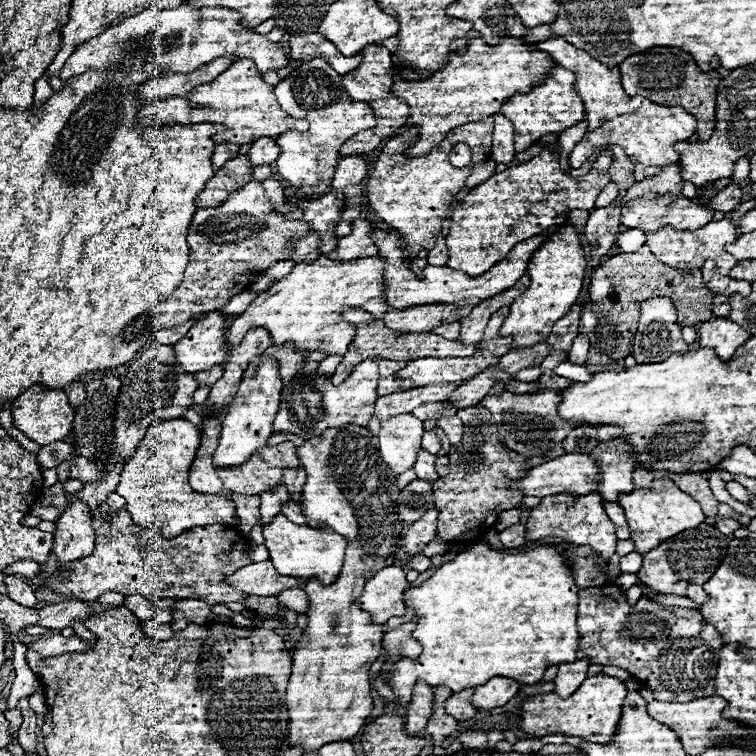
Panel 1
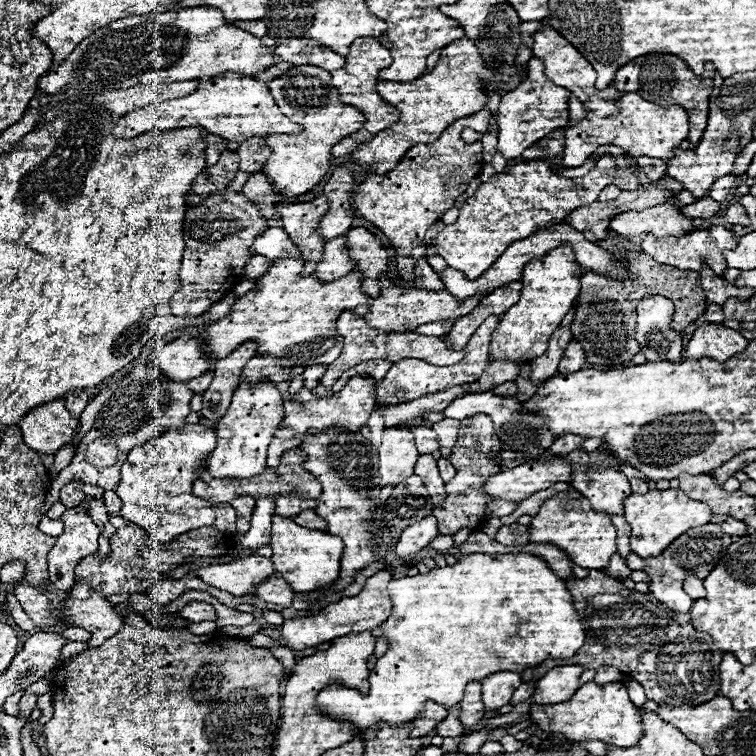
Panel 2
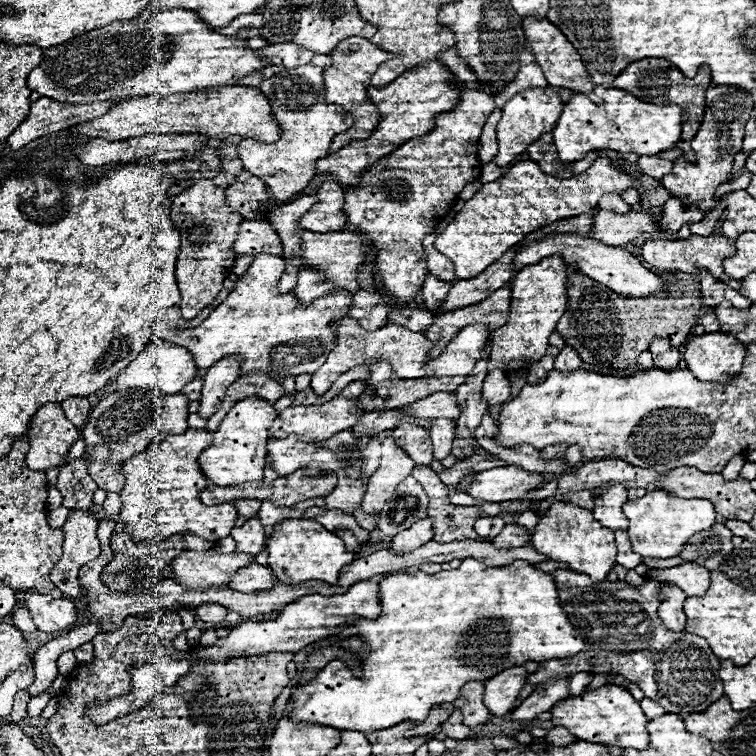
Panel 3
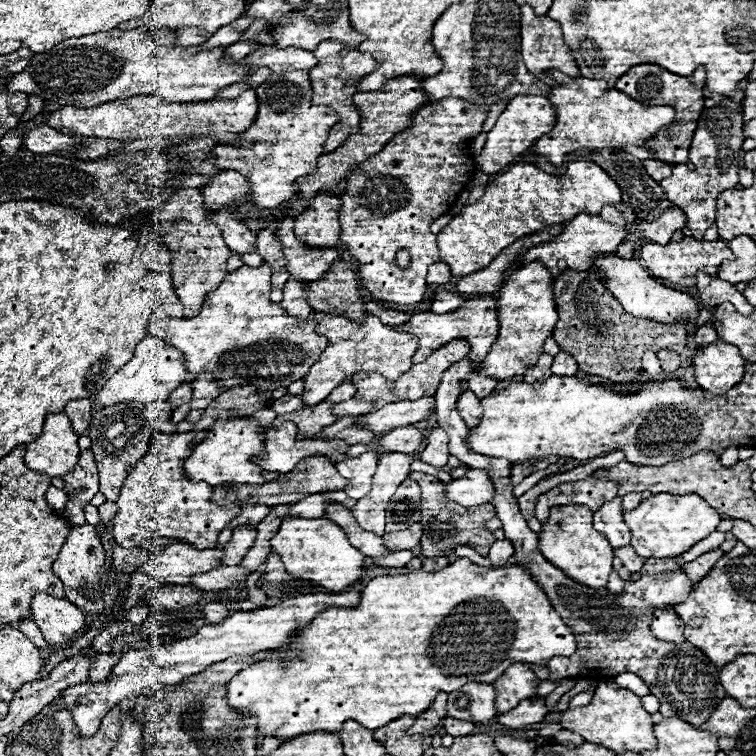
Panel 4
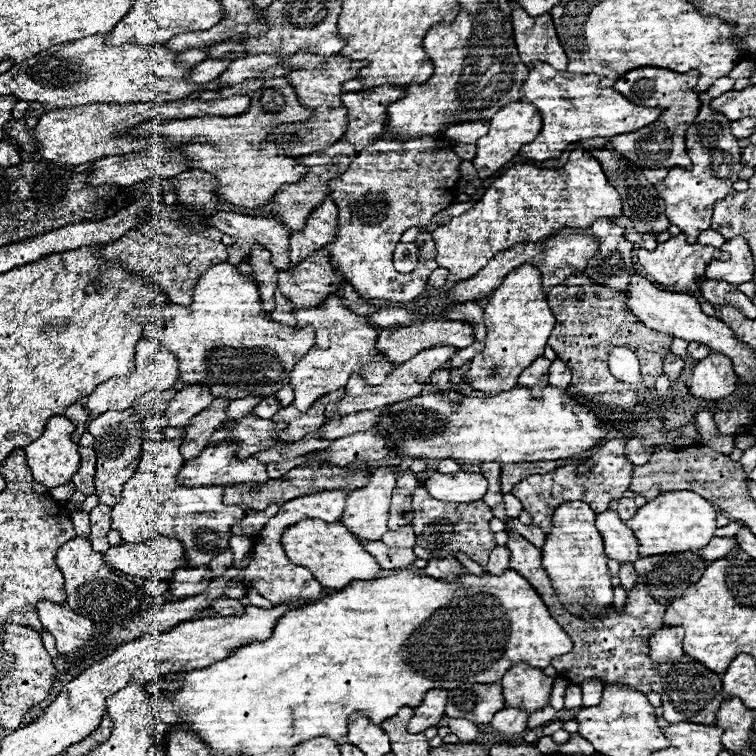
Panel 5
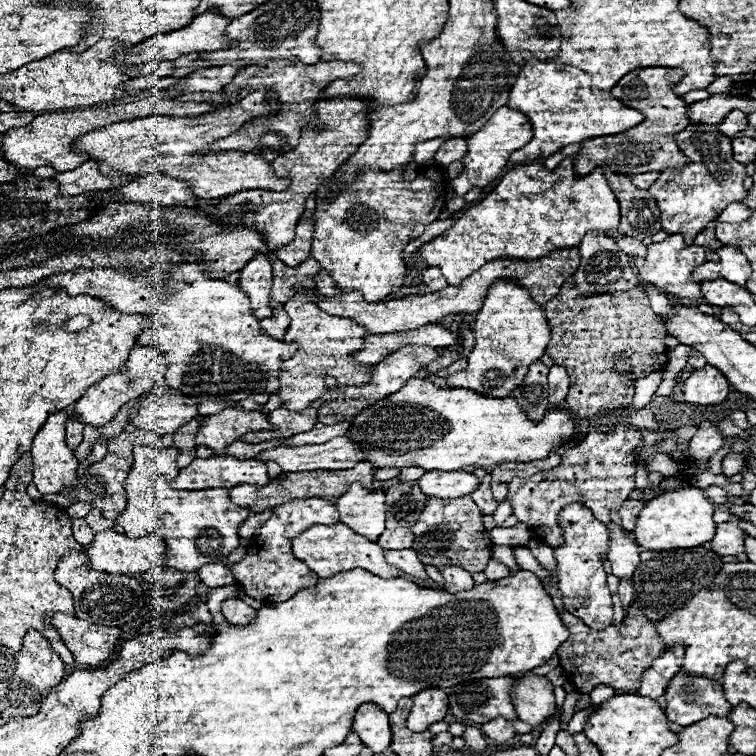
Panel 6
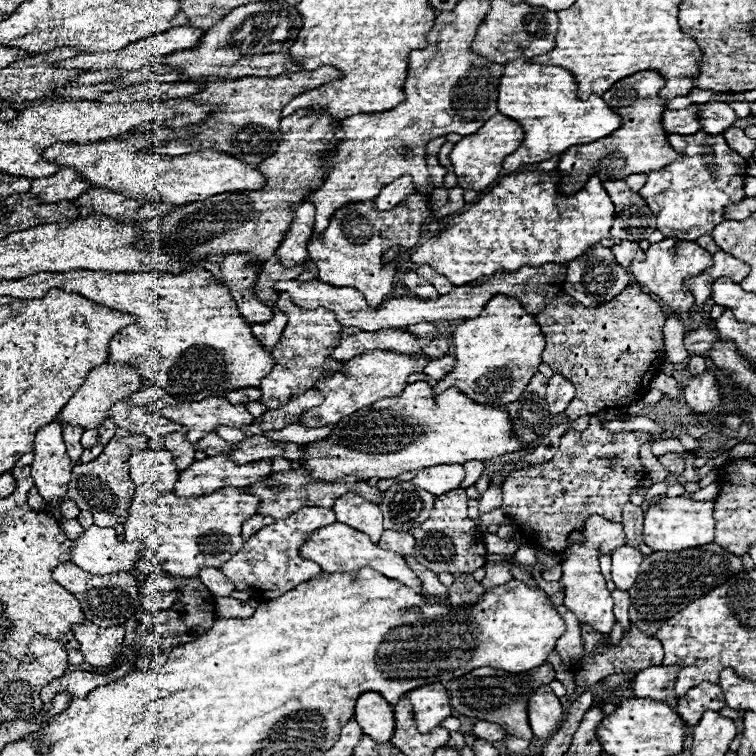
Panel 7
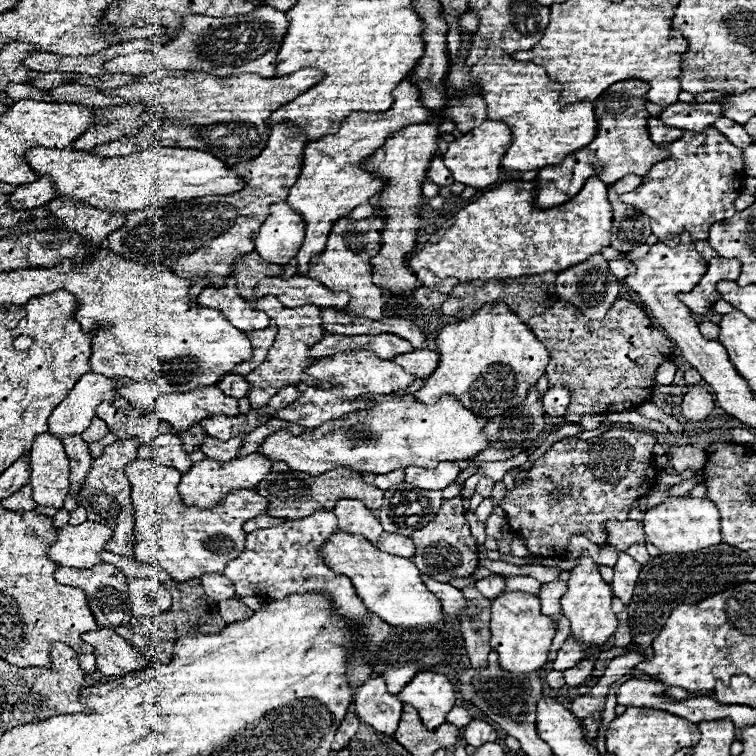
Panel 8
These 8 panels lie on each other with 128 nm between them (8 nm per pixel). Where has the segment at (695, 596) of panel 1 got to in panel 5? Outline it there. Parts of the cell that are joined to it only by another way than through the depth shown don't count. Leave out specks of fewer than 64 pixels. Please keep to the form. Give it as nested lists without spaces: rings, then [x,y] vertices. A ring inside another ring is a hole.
[[[712,538],[710,544],[706,544],[700,550],[700,558],[704,558],[706,562],[720,560],[720,558],[724,558],[734,548],[734,544],[736,544],[734,538]]]

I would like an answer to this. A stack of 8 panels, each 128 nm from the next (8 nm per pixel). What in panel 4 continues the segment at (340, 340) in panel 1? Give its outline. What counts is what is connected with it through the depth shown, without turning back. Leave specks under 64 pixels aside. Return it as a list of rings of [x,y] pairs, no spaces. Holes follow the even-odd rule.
[[[266,262],[258,268],[242,266],[232,274],[224,276],[222,284],[206,298],[198,316],[172,318],[170,322],[160,322],[160,328],[148,328],[148,332],[162,338],[164,342],[178,348],[180,352],[184,352],[190,374],[212,372],[214,376],[220,378],[220,384],[224,388],[240,386],[234,382],[254,384],[258,386],[258,390],[270,390],[270,392],[288,386],[290,382],[300,380],[304,378],[304,374],[308,374],[308,366],[312,366],[312,362],[320,358],[320,354],[328,346],[328,340],[316,334],[316,326],[318,326],[316,320],[290,318],[280,304],[274,304],[270,300],[270,276],[272,270],[266,266]]]

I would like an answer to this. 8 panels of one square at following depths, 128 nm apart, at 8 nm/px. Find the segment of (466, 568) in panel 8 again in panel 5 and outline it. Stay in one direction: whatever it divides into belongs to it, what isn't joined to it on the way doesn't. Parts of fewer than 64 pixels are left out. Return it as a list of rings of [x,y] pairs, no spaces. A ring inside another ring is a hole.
[[[424,478],[420,480],[420,486],[416,488],[414,494],[414,520],[412,528],[416,532],[416,546],[414,552],[418,558],[430,560],[430,558],[446,558],[454,552],[464,552],[468,558],[478,562],[482,568],[488,564],[488,554],[492,548],[496,548],[494,532],[490,530],[488,522],[492,520],[492,510],[488,504],[480,502],[470,502],[470,504],[446,504],[440,500],[434,500],[426,486]]]

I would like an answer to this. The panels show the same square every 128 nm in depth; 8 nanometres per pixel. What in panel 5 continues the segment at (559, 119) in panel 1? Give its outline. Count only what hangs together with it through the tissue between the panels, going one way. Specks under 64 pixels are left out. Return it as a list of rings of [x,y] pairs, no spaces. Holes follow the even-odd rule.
[[[512,102],[504,108],[500,108],[492,116],[490,132],[476,142],[478,150],[476,150],[476,158],[472,162],[478,170],[478,176],[482,180],[486,180],[494,172],[502,170],[504,164],[508,164],[520,152],[520,146],[532,142],[532,138],[536,138],[536,134],[540,134],[540,112],[536,110],[536,106],[532,106],[530,102]]]

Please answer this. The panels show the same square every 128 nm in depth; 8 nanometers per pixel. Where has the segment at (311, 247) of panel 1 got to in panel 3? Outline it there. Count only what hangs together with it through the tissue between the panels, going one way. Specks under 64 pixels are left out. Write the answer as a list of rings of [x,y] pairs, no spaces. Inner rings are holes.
[[[244,220],[240,224],[238,240],[234,244],[234,250],[238,254],[278,254],[282,256],[282,242],[272,230],[272,226],[264,220]]]

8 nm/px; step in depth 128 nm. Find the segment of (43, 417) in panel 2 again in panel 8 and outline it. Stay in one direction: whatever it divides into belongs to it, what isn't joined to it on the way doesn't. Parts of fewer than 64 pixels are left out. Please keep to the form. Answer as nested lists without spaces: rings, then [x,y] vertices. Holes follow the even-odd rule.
[[[48,432],[36,436],[30,450],[30,466],[34,500],[40,506],[62,508],[62,502],[70,490],[70,470],[62,440]]]

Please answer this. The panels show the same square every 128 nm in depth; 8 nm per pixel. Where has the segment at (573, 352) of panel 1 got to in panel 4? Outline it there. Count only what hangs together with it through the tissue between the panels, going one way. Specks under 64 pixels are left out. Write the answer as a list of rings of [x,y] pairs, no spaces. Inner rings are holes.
[[[558,352],[554,356],[554,364],[552,364],[552,374],[556,376],[574,376],[578,372],[578,364],[570,354]]]

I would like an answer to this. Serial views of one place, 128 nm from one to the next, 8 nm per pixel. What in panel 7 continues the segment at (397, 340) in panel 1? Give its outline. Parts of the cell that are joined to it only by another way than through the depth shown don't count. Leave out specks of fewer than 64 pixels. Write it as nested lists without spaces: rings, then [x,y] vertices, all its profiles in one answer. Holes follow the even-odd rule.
[[[284,292],[280,294],[280,298],[274,306],[278,310],[286,312],[288,324],[272,352],[276,356],[276,364],[274,364],[272,372],[266,378],[262,378],[262,384],[260,384],[260,390],[262,390],[260,402],[264,402],[268,408],[282,406],[292,396],[314,390],[316,380],[320,380],[324,374],[332,374],[332,372],[340,370],[340,360],[334,360],[330,356],[332,346],[336,346],[336,338],[342,336],[342,324],[338,322],[336,314],[330,314],[324,308],[316,308],[316,310],[300,308]]]

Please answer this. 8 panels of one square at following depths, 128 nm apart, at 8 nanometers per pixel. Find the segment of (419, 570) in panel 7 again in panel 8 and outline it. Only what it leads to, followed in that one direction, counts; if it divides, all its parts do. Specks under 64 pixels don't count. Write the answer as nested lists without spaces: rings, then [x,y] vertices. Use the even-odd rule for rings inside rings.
[[[422,574],[424,578],[424,584],[436,594],[436,598],[442,602],[442,608],[444,612],[448,612],[450,616],[458,616],[458,612],[466,606],[464,604],[464,596],[462,596],[462,590],[450,586],[450,584],[442,584],[442,582],[436,582],[434,578]]]

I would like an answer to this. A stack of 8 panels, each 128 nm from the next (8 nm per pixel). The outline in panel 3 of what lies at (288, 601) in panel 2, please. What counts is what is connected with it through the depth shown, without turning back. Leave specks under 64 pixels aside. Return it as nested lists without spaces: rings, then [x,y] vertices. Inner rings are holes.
[[[250,564],[236,574],[232,574],[232,590],[240,592],[260,592],[260,590],[272,590],[276,586],[276,576],[270,568],[260,566],[260,564]]]

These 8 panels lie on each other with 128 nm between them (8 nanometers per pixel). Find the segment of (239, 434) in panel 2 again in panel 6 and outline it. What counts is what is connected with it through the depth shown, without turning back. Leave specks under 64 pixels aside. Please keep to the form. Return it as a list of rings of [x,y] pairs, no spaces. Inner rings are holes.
[[[228,456],[196,458],[190,466],[182,468],[178,478],[170,482],[176,490],[206,490],[206,488],[232,488],[236,484],[258,484],[270,482],[266,464],[260,460],[239,460]]]

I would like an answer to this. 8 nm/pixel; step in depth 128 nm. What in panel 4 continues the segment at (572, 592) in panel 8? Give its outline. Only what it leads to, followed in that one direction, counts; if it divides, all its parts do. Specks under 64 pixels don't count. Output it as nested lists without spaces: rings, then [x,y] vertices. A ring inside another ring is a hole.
[[[552,506],[550,518],[542,524],[540,534],[540,552],[544,558],[564,570],[564,574],[584,586],[604,588],[608,582],[608,574],[612,572],[614,550],[604,534],[592,528],[592,510],[588,506]]]

